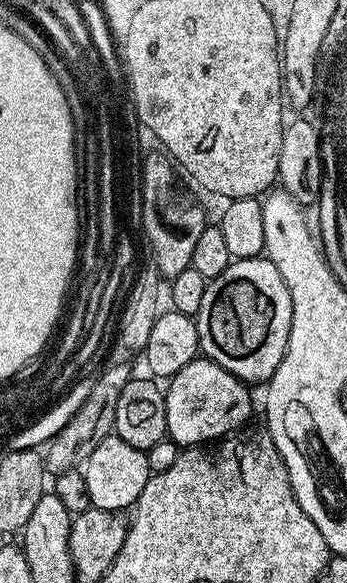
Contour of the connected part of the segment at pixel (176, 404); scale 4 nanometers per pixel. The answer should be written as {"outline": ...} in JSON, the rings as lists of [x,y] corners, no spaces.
{"outline":[[[202,355],[195,358],[177,375],[170,378],[165,389],[165,415],[167,416],[167,437],[175,440],[179,447],[203,447],[208,443],[218,442],[236,431],[242,430],[243,425],[251,417],[251,393],[248,382],[233,376],[225,367],[221,367],[217,362],[212,361]]]}

